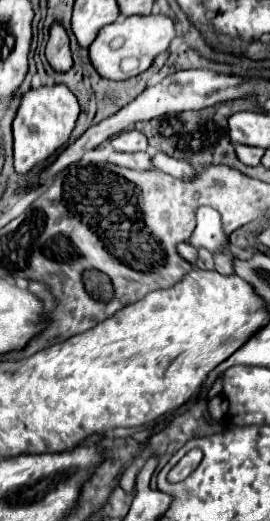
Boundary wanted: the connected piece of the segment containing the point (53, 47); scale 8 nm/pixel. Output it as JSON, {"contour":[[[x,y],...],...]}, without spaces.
{"contour":[[[54,21],[50,27],[50,39],[46,45],[46,57],[48,63],[56,71],[68,71],[72,67],[72,55],[70,55],[70,39],[66,29]]]}

